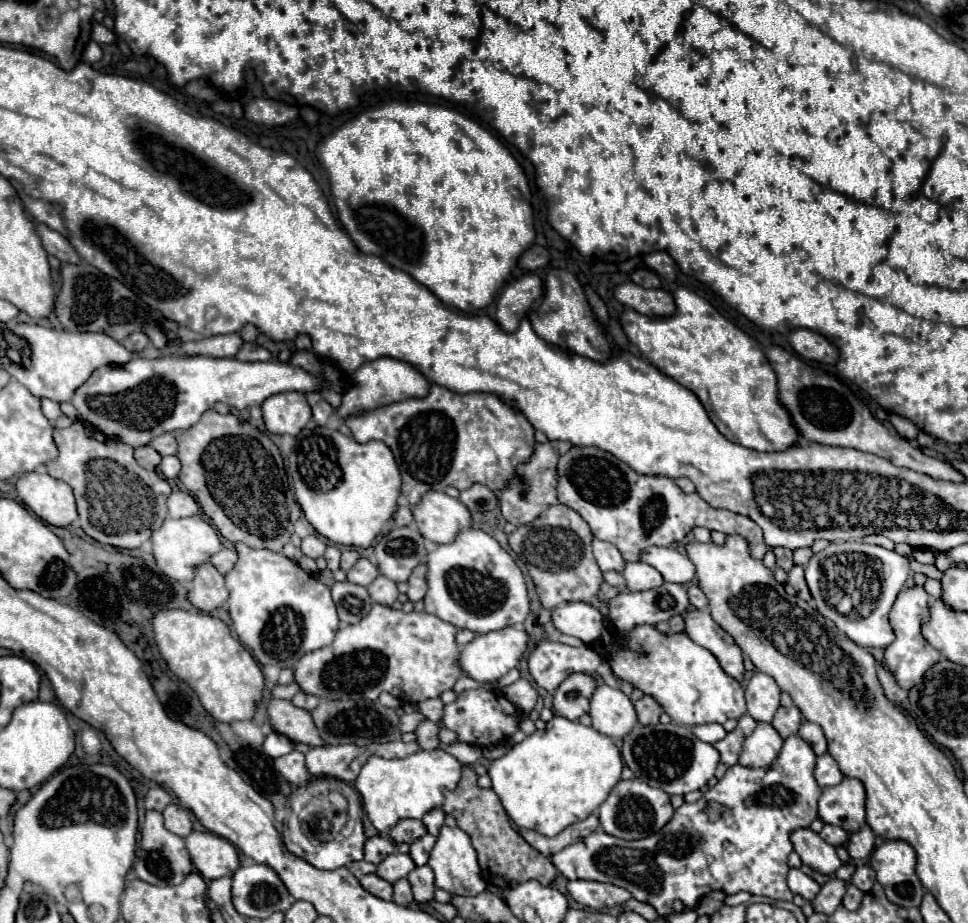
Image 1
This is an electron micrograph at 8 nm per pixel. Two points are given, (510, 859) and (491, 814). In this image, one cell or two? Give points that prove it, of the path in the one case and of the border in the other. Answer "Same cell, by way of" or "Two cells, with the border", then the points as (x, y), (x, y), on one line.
Same cell, by way of (498, 837)

